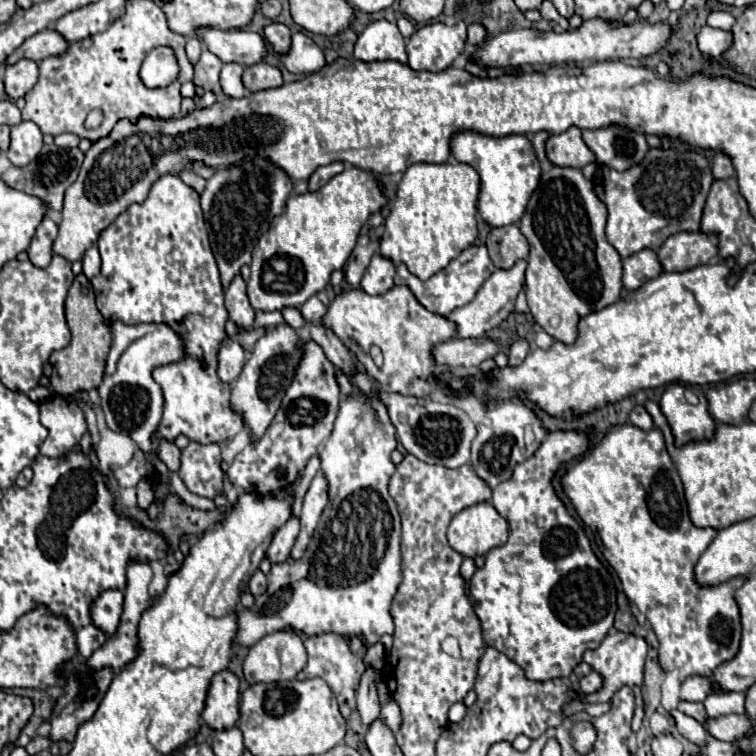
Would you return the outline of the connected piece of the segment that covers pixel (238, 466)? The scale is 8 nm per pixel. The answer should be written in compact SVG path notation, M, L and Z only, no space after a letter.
M304 339L302 349L304 353L296 375L268 431L258 443L248 443L228 469L228 477L236 487L244 487L248 491L258 489L258 493L268 495L296 481L308 459L316 453L318 445L324 443L324 439L328 439L332 433L340 409L340 385L336 381L336 367L314 339Z

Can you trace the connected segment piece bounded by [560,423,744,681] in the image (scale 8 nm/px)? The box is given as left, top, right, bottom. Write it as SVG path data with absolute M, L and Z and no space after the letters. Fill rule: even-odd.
M630 423L614 425L594 449L566 469L560 481L584 525L600 535L604 545L602 555L620 577L626 597L636 603L658 635L660 665L666 671L678 671L680 681L684 681L690 675L710 675L720 663L732 659L740 645L740 615L734 591L744 583L744 579L736 577L718 587L702 589L694 581L694 563L716 537L716 531L692 525L682 493L682 479L668 455L662 431L642 431Z

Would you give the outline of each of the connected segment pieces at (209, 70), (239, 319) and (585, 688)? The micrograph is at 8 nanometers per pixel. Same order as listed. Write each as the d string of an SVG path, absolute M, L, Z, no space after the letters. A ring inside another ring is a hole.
M202 49L202 55L194 67L194 79L192 79L194 85L202 89L212 89L212 91L220 89L218 87L220 69L222 69L222 61L208 49Z
M236 275L232 279L232 283L228 285L226 289L226 309L228 309L228 315L230 319L248 329L252 327L252 321L254 321L254 309L252 305L248 303L248 295L246 295L246 281L242 279L242 275Z
M592 671L592 673L586 675L584 679L580 679L580 691L582 691L584 695L596 693L600 687L602 687L602 677L600 677L600 673L596 673L596 671Z

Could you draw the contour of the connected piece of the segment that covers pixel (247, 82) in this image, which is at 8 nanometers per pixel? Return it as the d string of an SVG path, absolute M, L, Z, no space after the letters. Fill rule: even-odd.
M256 63L244 69L242 83L248 91L260 91L260 89L270 89L270 87L280 87L284 79L278 67L272 67L268 63Z

